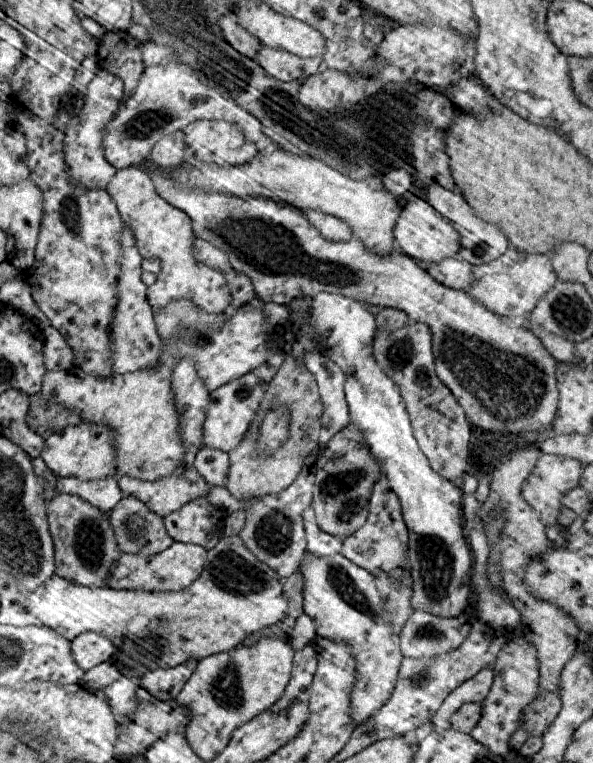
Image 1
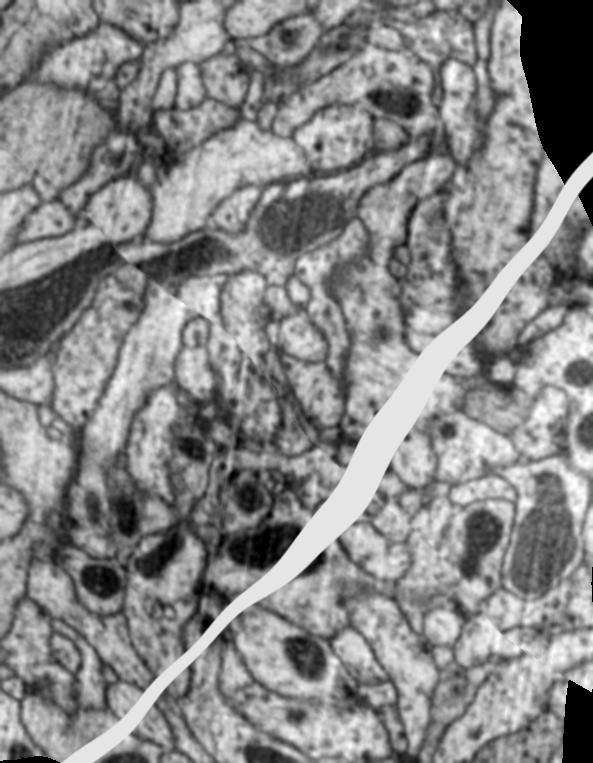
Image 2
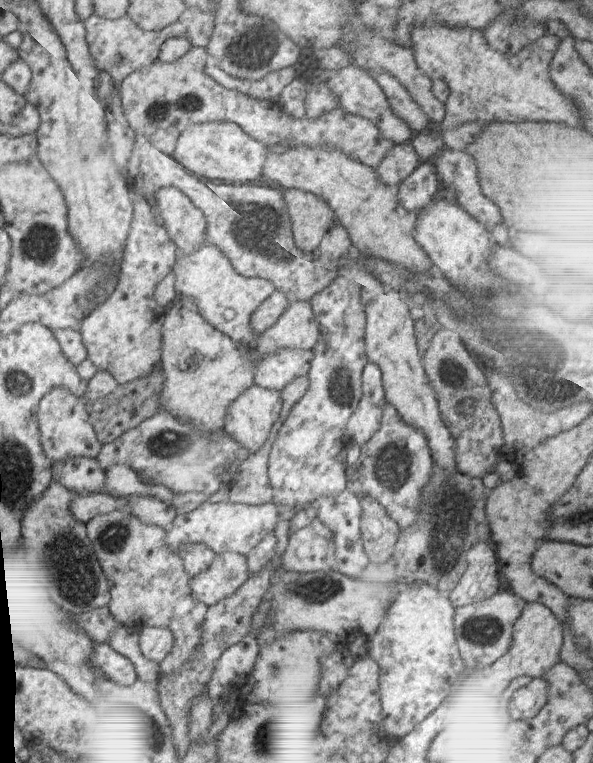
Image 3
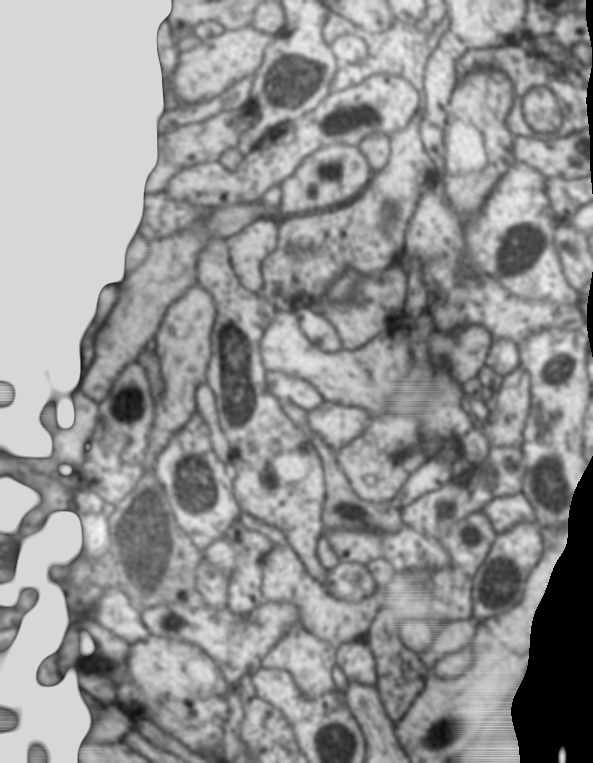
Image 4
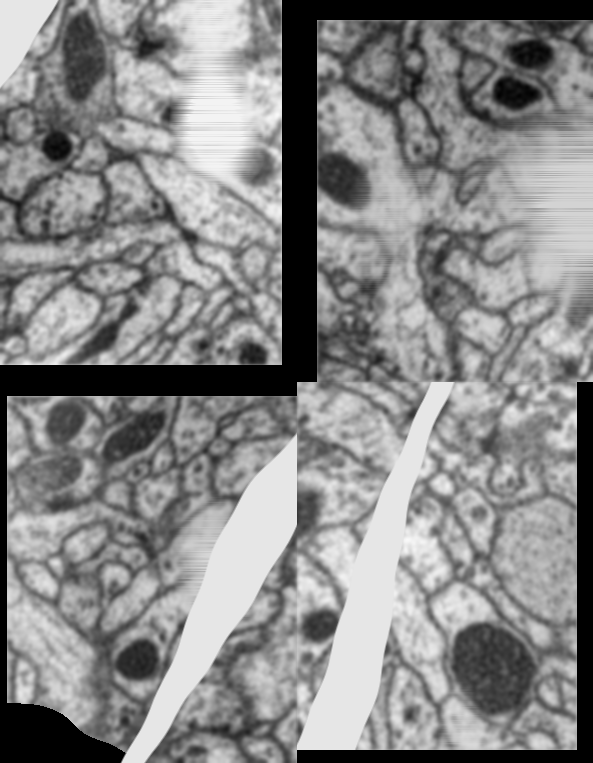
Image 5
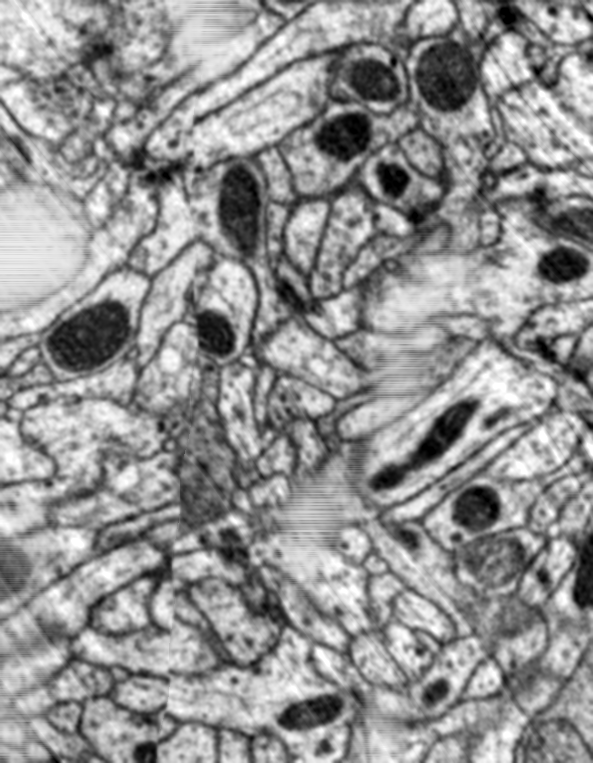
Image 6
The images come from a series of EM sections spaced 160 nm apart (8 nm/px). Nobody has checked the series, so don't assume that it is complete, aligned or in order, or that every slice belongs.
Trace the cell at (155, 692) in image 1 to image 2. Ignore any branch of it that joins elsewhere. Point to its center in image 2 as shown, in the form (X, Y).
(358, 658)

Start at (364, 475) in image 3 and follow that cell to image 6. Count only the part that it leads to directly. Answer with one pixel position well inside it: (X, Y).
(236, 412)

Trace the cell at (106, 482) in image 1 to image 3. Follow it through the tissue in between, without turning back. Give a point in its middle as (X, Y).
(84, 508)

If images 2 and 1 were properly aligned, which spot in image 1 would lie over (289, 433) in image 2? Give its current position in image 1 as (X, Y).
(230, 475)

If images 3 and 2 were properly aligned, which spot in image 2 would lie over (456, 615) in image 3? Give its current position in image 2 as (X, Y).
(118, 568)

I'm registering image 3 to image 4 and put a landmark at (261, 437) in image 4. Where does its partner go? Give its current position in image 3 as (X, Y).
(323, 416)

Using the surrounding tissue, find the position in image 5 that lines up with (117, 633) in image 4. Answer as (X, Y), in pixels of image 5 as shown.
(100, 166)

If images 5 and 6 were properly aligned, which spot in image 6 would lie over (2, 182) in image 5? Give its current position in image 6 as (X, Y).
(273, 638)

